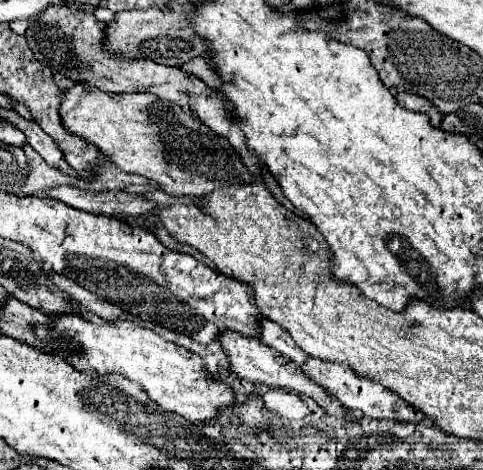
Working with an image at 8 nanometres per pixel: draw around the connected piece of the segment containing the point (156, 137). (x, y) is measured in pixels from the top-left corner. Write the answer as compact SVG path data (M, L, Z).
M74 85L64 91L60 113L70 133L98 145L122 171L156 181L170 197L202 197L218 187L256 181L256 175L248 173L248 167L224 137L216 135L190 113L184 113L178 105L160 101L150 93L108 95L100 89L88 89L88 85Z

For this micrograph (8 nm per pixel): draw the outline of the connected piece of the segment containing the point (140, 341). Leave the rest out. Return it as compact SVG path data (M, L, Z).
M60 315L56 317L56 325L52 325L52 329L36 329L36 335L44 337L44 341L50 341L60 333L80 341L82 345L82 353L62 353L62 357L76 365L76 369L124 375L126 379L142 385L148 397L156 401L160 409L176 411L194 425L216 421L220 409L234 407L234 389L228 383L208 377L206 363L200 355L162 339L152 329L134 325L130 321L96 325L80 315Z

